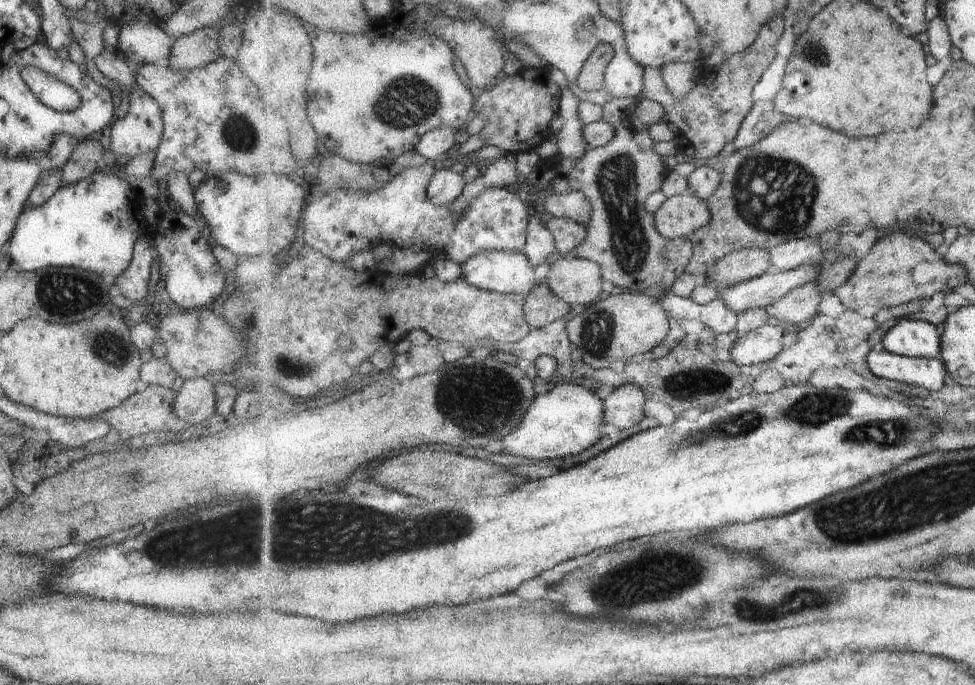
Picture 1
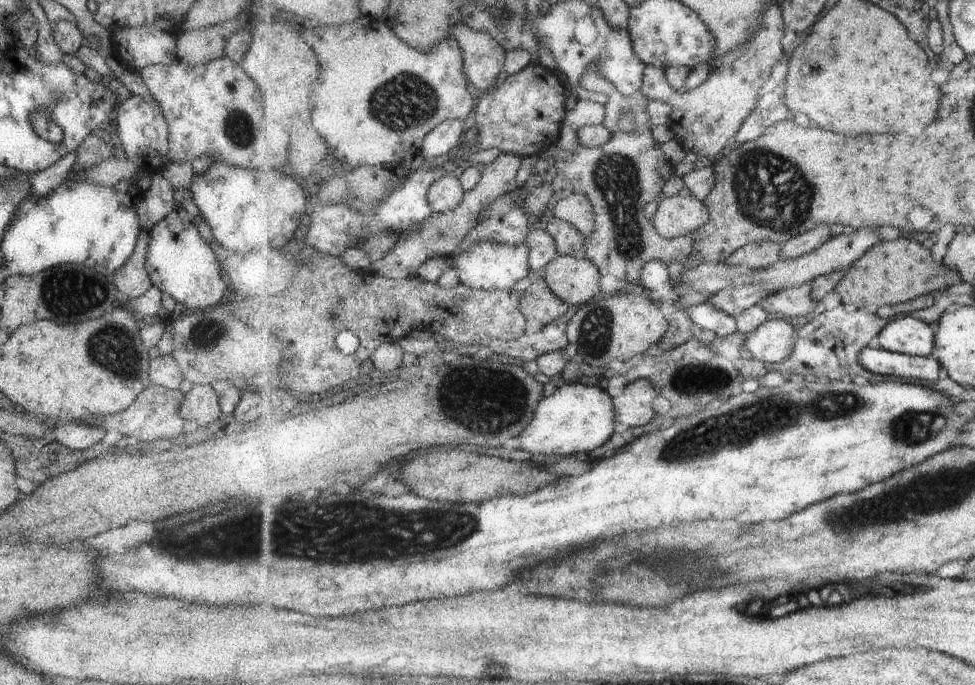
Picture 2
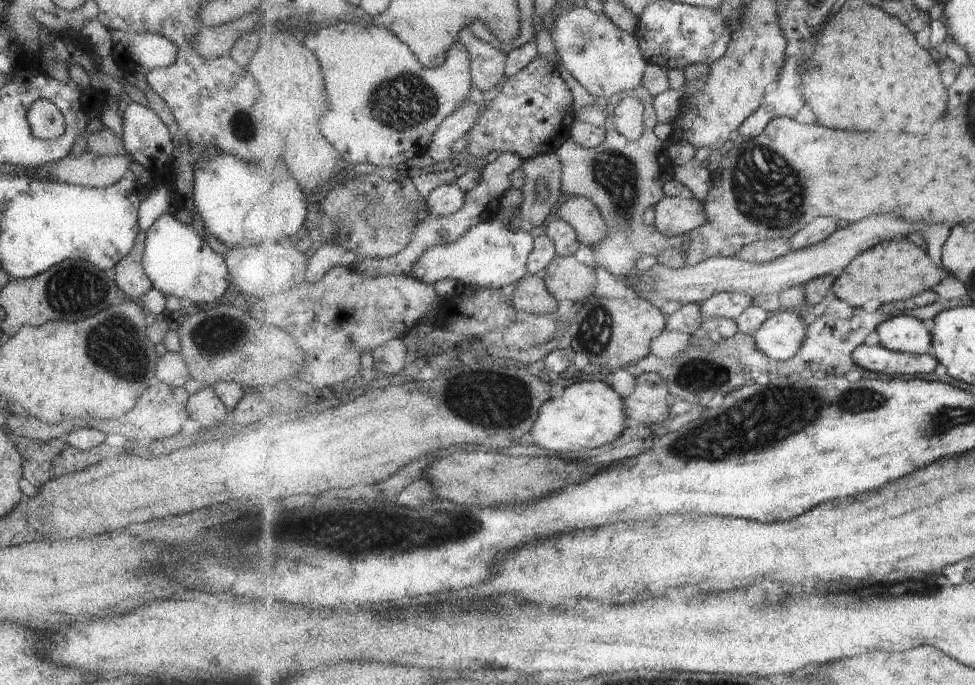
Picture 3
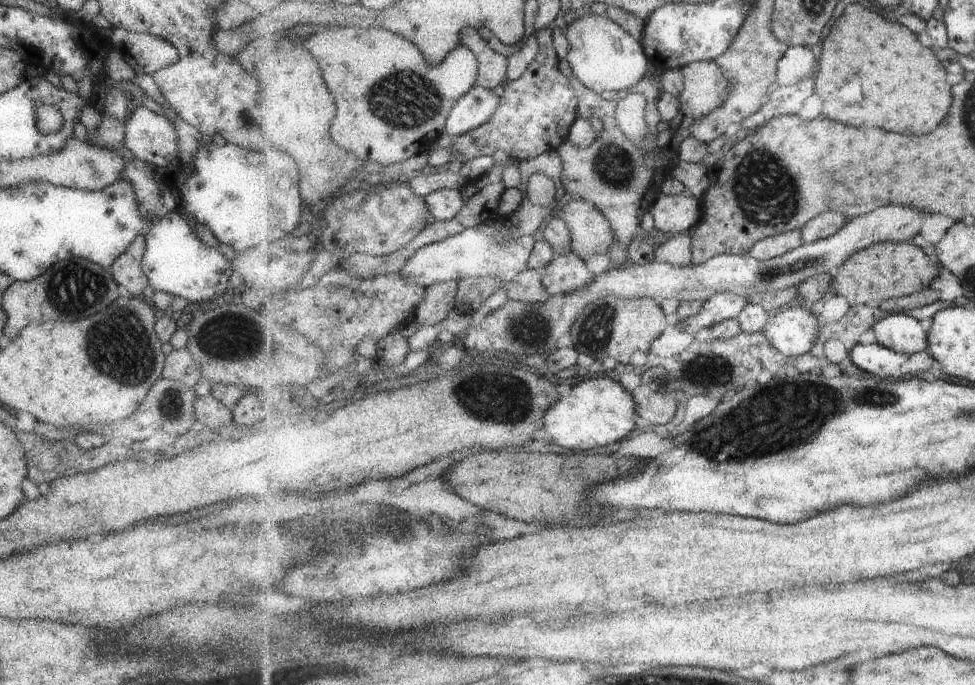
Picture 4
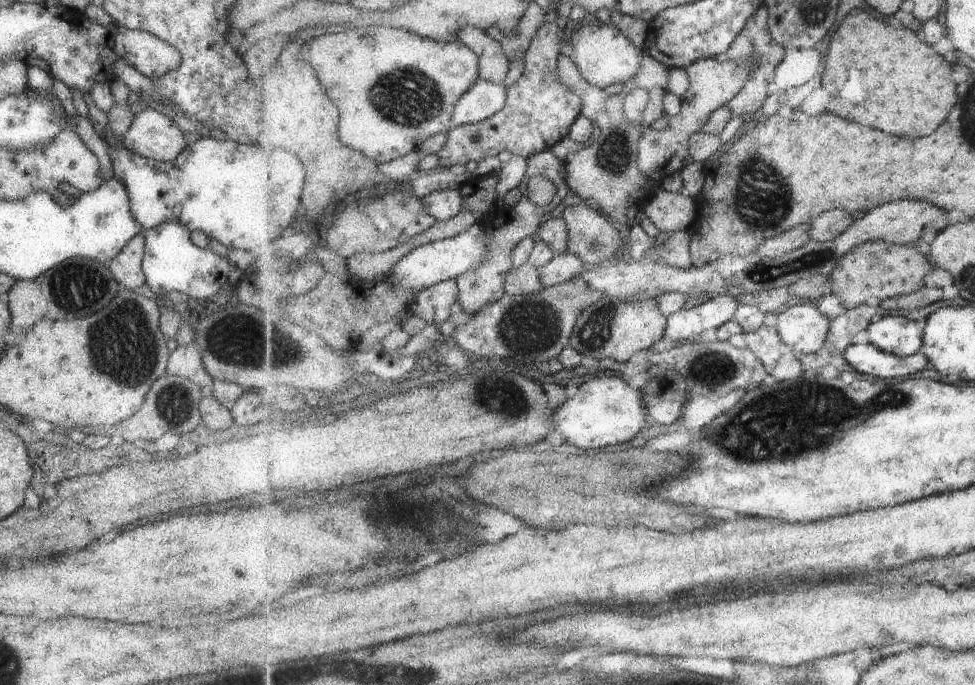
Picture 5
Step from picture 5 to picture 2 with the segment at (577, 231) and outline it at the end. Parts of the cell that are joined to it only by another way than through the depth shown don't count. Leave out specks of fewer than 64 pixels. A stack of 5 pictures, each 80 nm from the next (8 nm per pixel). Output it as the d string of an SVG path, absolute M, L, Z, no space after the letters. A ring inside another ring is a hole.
M577 193L560 199L554 206L553 215L576 226L586 238L597 230L596 212L588 196Z

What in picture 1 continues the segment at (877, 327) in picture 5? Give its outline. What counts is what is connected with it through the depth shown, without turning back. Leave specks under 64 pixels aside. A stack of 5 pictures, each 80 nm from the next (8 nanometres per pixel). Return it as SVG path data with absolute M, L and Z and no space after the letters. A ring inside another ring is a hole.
M907 317L889 329L882 343L896 355L937 359L941 354L941 337L934 324Z

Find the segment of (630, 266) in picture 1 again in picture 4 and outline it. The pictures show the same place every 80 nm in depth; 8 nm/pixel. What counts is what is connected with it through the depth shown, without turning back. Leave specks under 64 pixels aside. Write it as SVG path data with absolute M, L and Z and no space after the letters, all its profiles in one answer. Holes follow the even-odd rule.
M567 59L560 61L560 69L569 79L579 97L579 116L586 119L597 117L603 121L604 126L602 134L591 146L583 148L567 140L557 149L564 164L561 180L562 186L565 188L565 192L569 193L573 198L581 197L596 205L604 213L604 216L609 219L616 234L616 244L608 253L611 258L610 266L615 266L615 264L615 267L629 265L631 260L629 260L628 250L631 248L631 241L634 239L634 236L641 235L643 238L646 238L654 246L655 250L659 245L666 243L670 238L674 237L674 235L661 232L657 228L652 233L648 233L642 227L642 218L653 205L653 202L647 200L645 196L647 196L649 188L653 186L653 178L655 178L654 166L651 166L649 162L655 158L653 148L657 147L657 138L659 138L657 124L662 120L658 102L664 91L661 86L664 71L650 64L644 78L630 90L646 96L645 115L650 132L648 133L648 140L642 143L640 147L619 126L616 108L618 107L618 102L622 99L622 95L613 98L613 100L605 100L603 96L597 94L576 77Z

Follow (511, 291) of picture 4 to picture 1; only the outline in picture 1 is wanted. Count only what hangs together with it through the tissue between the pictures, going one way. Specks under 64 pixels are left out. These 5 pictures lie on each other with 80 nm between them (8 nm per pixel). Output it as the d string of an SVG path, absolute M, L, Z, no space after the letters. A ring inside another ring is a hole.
M539 282L526 295L524 315L527 322L537 328L543 328L569 314L573 306L557 296L544 282Z

